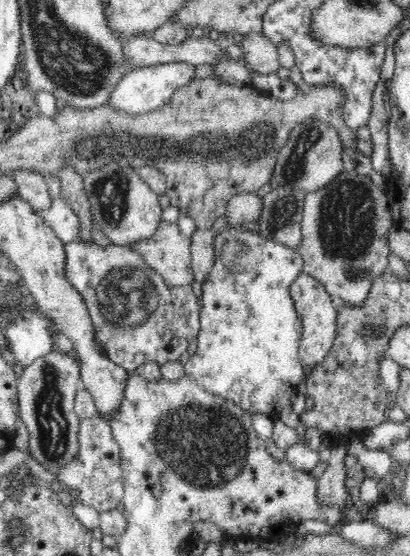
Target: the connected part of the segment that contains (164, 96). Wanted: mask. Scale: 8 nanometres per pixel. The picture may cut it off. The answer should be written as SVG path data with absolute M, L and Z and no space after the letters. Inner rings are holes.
M164 62L132 69L120 79L106 104L131 116L143 115L168 102L177 89L192 80L194 69L195 65L188 62Z

